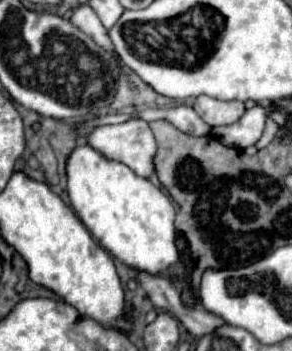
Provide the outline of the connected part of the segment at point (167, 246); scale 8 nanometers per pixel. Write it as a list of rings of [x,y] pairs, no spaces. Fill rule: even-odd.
[[[89,144],[73,148],[67,156],[67,194],[75,214],[87,226],[91,236],[129,268],[157,274],[179,260],[179,252],[175,246],[175,226],[173,226],[175,208],[169,196],[163,194],[161,188],[153,186],[147,178],[139,178],[125,164],[109,160]]]

